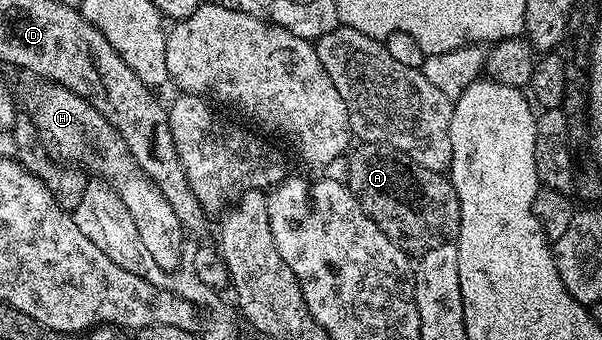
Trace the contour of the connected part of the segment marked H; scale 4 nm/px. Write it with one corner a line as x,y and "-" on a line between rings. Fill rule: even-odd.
43,81
38,85
40,87
31,91
26,111
38,142
68,155
71,158
68,160
74,161
80,168
88,172
96,171
107,182
104,184
109,185
110,190
123,202
125,209
129,209
129,217
133,217
139,234
138,246
143,246
147,251
156,251
161,266
178,268
185,229
177,221
173,205
169,205
159,186
139,168
118,129
92,103
61,84

